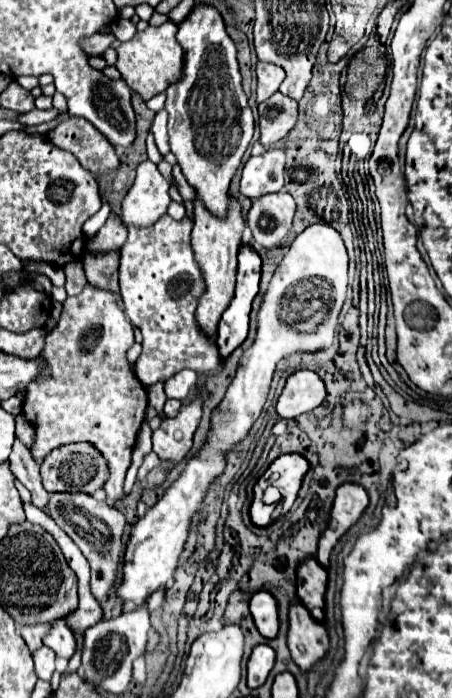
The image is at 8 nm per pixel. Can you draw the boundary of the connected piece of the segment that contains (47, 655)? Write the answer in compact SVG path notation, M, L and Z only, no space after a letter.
M41 646L39 650L33 652L33 660L35 660L35 672L41 680L51 680L53 672L55 672L55 652L47 646Z

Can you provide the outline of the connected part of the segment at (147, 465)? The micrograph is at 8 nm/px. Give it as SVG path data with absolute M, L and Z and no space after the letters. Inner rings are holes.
M149 452L149 454L143 458L143 464L141 464L141 468L139 468L139 480L143 480L143 478L147 476L147 472L149 472L151 468L155 468L155 466L159 466L159 456L155 456L155 452Z

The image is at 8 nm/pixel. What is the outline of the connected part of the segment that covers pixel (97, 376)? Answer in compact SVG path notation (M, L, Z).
M87 284L79 296L67 298L63 302L61 320L55 326L55 330L47 334L45 346L39 354L47 362L47 368L39 372L39 376L25 388L21 404L23 416L35 428L35 440L31 444L33 460L43 462L43 458L51 454L51 450L63 444L73 442L93 444L107 460L111 472L109 480L103 486L109 502L123 498L123 480L131 466L131 454L137 444L137 434L145 420L147 410L147 390L143 384L139 384L125 356L131 346L133 346L133 326L129 324L125 312L121 310L117 296L111 296L109 292L103 292L99 288L89 288Z

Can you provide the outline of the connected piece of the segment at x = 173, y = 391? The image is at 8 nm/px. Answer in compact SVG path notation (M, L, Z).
M181 370L181 372L177 372L175 376L171 376L165 382L165 394L167 394L167 398L177 398L177 400L187 398L189 390L195 388L195 380L197 380L197 372L193 372L193 370Z

